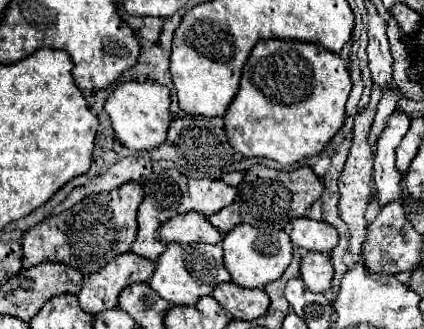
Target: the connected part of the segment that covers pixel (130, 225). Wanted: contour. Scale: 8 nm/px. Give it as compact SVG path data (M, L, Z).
M124 183L122 187L110 191L110 193L98 193L88 195L68 211L60 215L52 215L50 219L42 221L40 225L28 229L22 239L22 265L34 267L36 263L66 263L70 267L76 267L84 275L96 273L106 263L110 263L114 257L128 253L134 239L136 239L136 211L142 203L142 187L140 183Z

